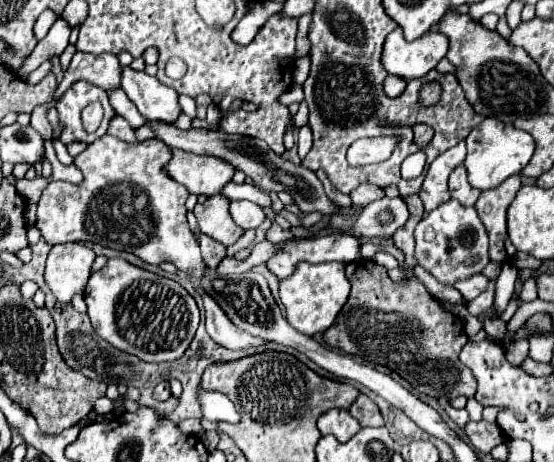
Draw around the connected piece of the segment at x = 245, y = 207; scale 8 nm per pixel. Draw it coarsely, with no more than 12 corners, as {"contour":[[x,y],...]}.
{"contour":[[232,201],[234,223],[256,229],[266,217],[264,209],[250,201]]}

